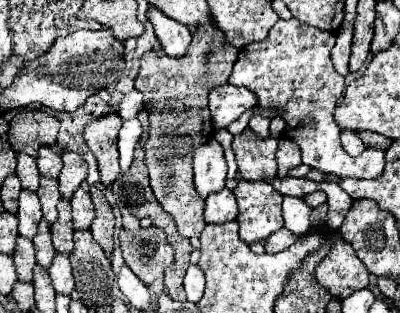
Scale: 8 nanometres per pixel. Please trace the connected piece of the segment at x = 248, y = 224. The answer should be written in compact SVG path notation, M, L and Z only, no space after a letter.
M239 181L233 189L239 203L239 235L245 243L265 241L271 233L283 227L281 201L283 197L265 181Z

